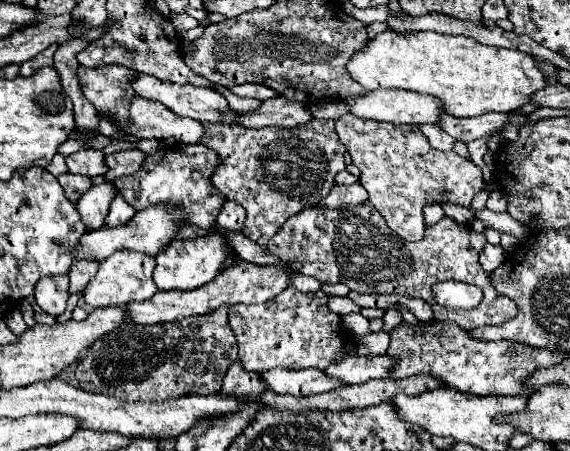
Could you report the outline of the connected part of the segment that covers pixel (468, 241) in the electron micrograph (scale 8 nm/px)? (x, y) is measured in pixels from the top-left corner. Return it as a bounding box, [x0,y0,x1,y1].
[267,203,517,329]

